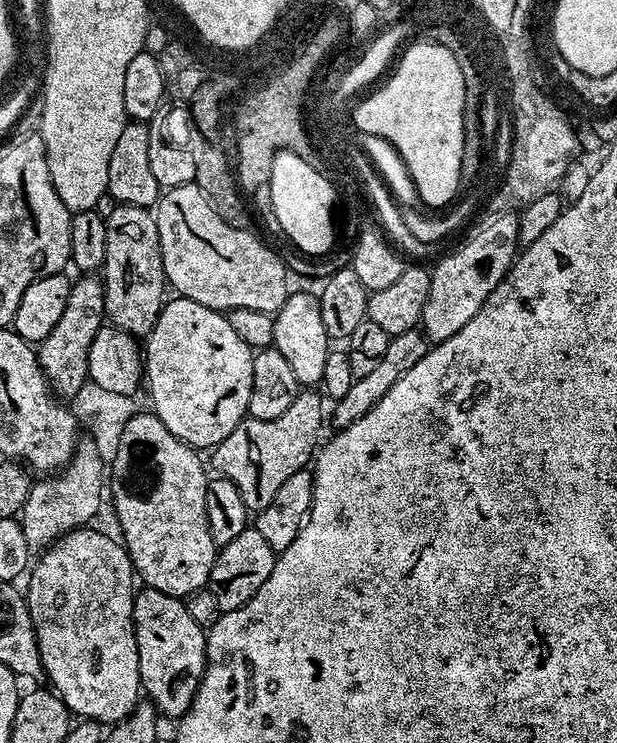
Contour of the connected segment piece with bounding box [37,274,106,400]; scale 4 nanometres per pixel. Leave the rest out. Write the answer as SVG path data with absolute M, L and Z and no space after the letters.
M84 274L78 278L72 283L69 301L66 302L66 308L58 318L57 325L40 342L37 349L40 367L49 387L66 400L72 400L84 383L89 381L90 345L106 320L103 279L94 274Z

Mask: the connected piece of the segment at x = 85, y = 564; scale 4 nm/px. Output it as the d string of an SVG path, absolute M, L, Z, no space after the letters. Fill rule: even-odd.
M92 526L75 528L39 553L40 561L31 565L26 576L26 601L47 683L63 700L69 713L76 715L77 712L77 717L111 726L126 718L142 699L138 642L132 621L134 569L123 543L115 535L107 536L94 529Z

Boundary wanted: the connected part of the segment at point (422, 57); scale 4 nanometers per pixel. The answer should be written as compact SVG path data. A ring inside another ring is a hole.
M419 47L413 48L412 52L405 48L395 64L390 72L392 83L382 86L375 99L355 105L350 112L351 123L357 133L376 135L396 148L424 206L440 208L443 204L451 205L460 192L462 170L463 117L460 104L463 89L460 87L460 72L457 72L455 60L443 48Z

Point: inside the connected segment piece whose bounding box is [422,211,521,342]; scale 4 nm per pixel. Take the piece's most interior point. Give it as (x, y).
(461, 282)

